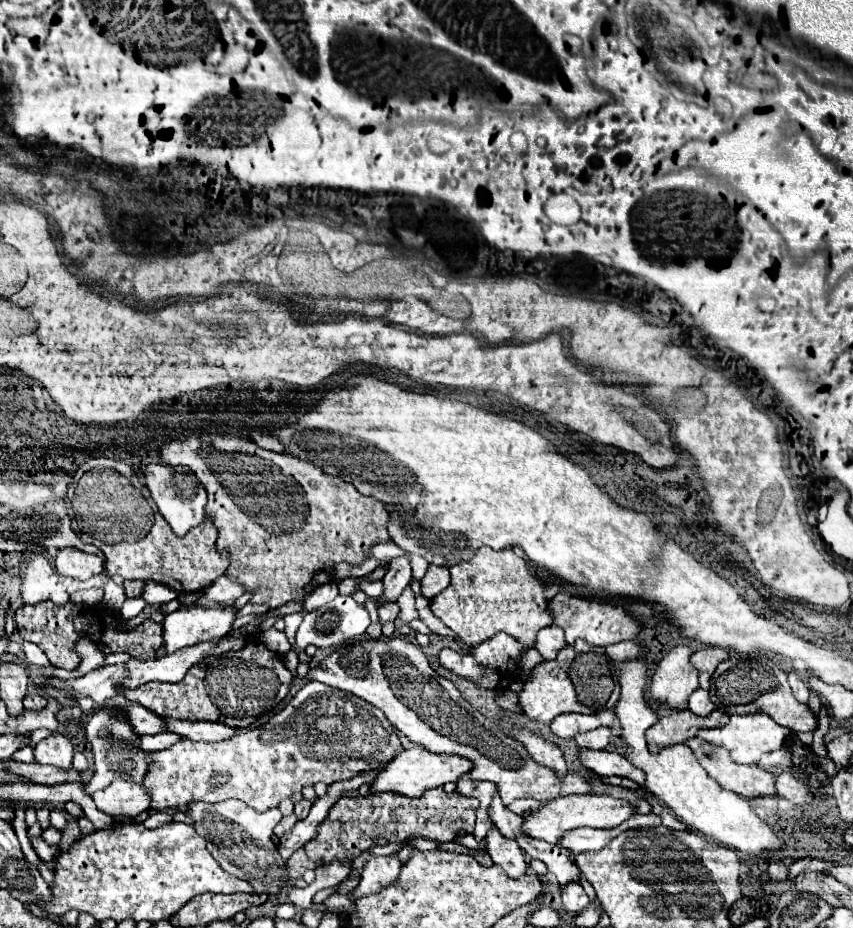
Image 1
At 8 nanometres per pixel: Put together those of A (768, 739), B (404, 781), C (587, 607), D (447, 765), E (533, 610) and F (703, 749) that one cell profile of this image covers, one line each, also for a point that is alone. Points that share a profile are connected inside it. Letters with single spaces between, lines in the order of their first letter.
A
B D
C
E
F

